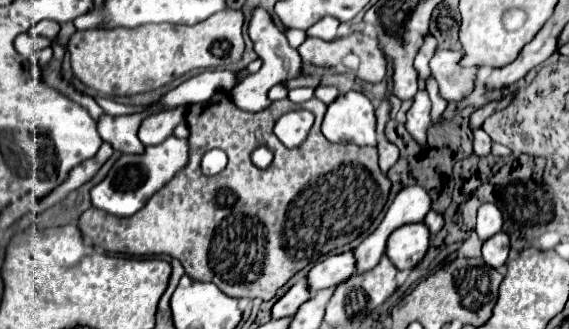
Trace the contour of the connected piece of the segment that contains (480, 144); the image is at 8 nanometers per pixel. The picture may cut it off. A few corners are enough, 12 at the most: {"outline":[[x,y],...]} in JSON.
{"outline":[[482,128],[472,130],[474,154],[490,154],[490,136]]}

